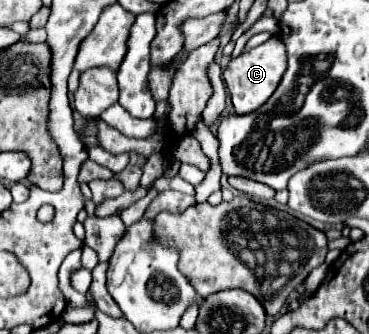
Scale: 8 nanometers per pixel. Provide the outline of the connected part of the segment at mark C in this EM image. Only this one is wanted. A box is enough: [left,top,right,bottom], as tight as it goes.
[222,36,286,114]

